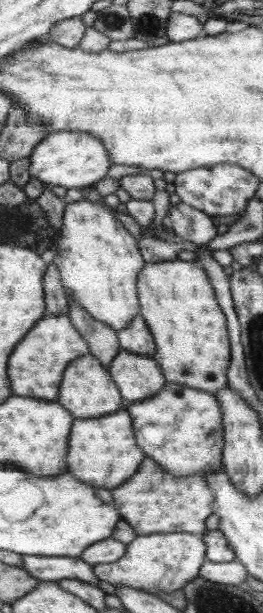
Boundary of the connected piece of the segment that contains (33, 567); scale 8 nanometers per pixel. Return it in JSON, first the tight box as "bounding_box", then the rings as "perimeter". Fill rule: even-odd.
{"bounding_box":[23,555,99,587],"perimeter":[[[23,555],[23,569],[41,582],[79,579],[99,587],[93,565],[79,557]]]}

